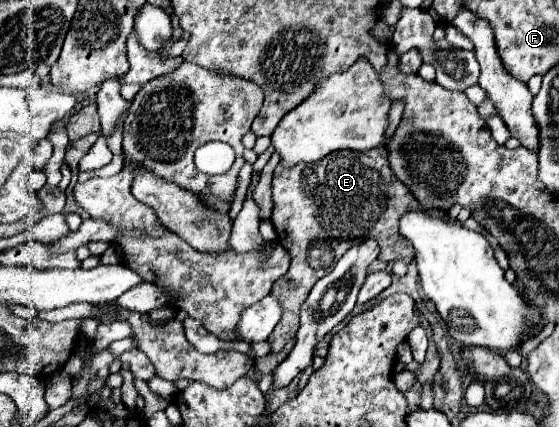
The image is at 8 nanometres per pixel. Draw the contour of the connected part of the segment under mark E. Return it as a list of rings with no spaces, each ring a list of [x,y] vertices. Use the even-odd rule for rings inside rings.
[[[376,146],[366,152],[340,150],[324,156],[314,164],[298,164],[290,170],[278,166],[272,180],[272,224],[278,234],[278,242],[288,250],[292,264],[280,278],[272,296],[280,300],[282,320],[276,324],[268,338],[272,352],[280,352],[288,340],[298,332],[298,310],[306,300],[312,286],[332,270],[342,254],[354,244],[374,238],[380,246],[378,260],[392,262],[400,258],[414,258],[412,246],[400,236],[400,216],[410,210],[424,210],[416,198],[404,188],[388,166],[388,152],[384,146]],[[314,228],[326,228],[322,234],[314,234]]]

